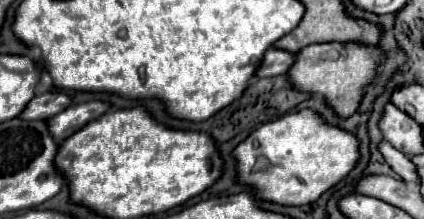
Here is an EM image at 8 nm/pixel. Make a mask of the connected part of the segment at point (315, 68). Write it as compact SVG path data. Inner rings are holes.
M353 41L309 45L297 53L297 61L289 69L289 77L299 91L311 91L323 95L341 117L349 117L357 111L365 95L363 89L375 83L377 67L383 61L383 57L385 51L379 45L365 45Z

